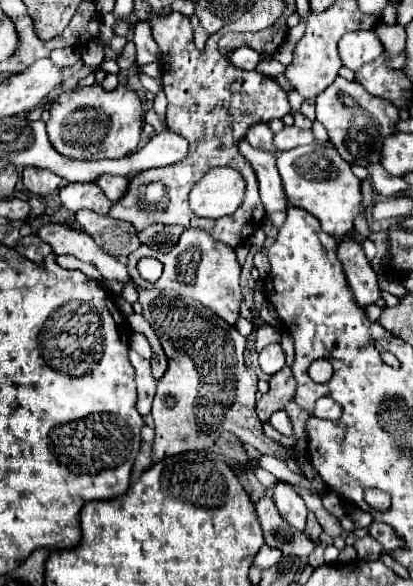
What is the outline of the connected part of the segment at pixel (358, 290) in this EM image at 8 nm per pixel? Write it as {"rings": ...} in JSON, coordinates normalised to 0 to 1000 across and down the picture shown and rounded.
{"rings":[[[850,404],[826,408],[816,435],[821,435],[840,483],[850,490],[855,507],[869,517],[869,524],[889,527],[893,520],[913,517],[913,510],[923,507],[923,493],[913,483],[918,473],[903,462],[903,456],[893,452],[893,445],[884,442],[874,418],[860,415]]]}

